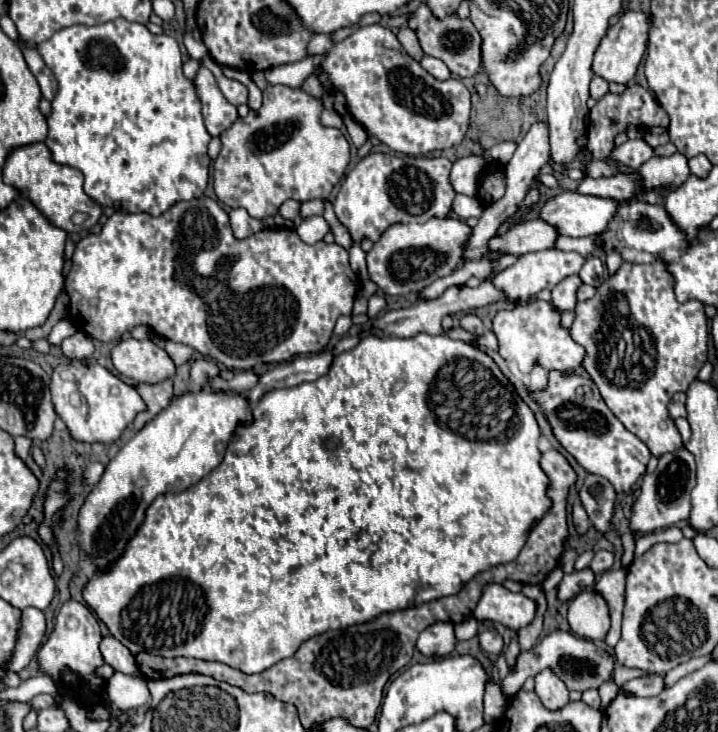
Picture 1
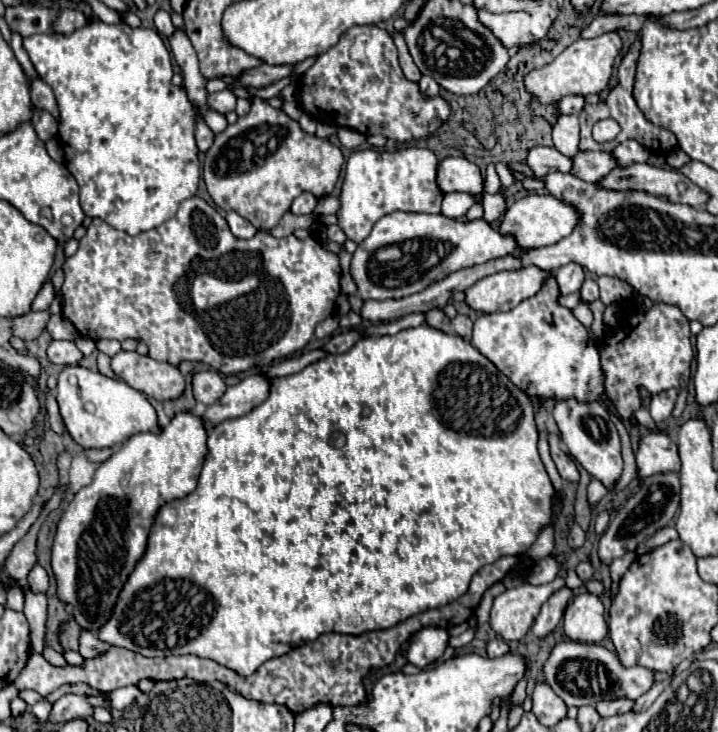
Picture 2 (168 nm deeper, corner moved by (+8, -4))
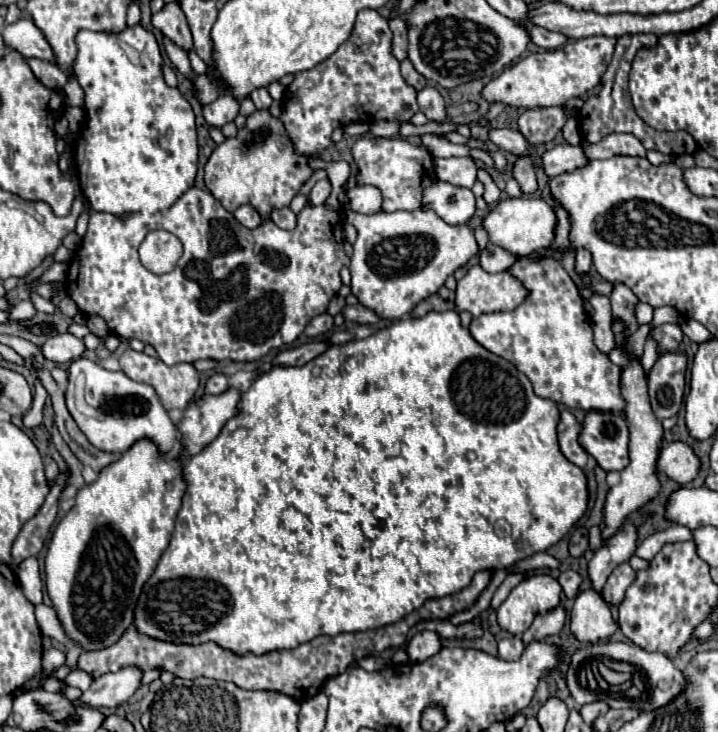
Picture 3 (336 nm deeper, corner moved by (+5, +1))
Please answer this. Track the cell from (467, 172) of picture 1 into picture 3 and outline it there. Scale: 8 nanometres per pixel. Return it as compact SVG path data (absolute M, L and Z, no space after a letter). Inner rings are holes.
M471 156L463 158L433 158L437 180L449 182L453 186L471 188L477 180L477 166Z

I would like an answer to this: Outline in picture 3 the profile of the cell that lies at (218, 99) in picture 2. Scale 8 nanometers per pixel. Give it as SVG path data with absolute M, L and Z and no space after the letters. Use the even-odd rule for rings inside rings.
M223 94L215 102L203 106L203 116L207 124L213 128L223 128L227 122L233 122L237 114L239 114L239 104L229 94Z

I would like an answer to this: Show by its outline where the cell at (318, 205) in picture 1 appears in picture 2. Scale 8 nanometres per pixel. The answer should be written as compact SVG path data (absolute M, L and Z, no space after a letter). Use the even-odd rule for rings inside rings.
M322 197L322 199L318 199L318 205L314 209L314 215L336 213L336 211L338 211L338 197Z

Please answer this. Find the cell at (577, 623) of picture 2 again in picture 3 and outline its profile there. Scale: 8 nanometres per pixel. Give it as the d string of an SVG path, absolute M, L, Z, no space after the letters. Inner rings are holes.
M587 588L577 594L571 610L571 632L577 640L585 644L607 642L617 630L619 624L611 616L611 608L597 592Z

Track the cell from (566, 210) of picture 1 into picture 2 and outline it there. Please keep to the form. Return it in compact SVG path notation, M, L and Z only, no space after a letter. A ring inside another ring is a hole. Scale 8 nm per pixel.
M528 195L514 205L510 205L500 221L500 231L502 233L514 233L518 239L518 247L544 247L544 245L554 245L560 239L568 237L574 227L580 223L580 211L552 195Z

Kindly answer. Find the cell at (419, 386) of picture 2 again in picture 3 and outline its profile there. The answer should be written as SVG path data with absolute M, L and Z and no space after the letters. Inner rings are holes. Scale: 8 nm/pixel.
M429 312L421 318L405 318L399 320L387 328L381 328L379 332L371 334L369 338L363 340L351 340L347 344L341 346L331 346L329 350L325 350L323 354L319 354L317 358L313 358L311 362L303 364L303 366L275 366L269 372L257 376L251 384L251 388L247 392L241 394L239 406L237 406L237 414L223 426L221 434L197 456L193 456L191 460L187 460L183 464L183 480L187 484L187 490L183 494L183 506L177 514L175 520L175 530L171 536L171 542L167 546L167 550L163 552L153 576L147 580L147 584L143 586L143 594L137 602L137 610L135 610L135 626L137 630L141 630L143 634L149 634L151 638L161 638L167 642L177 642L177 644L201 644L201 642L217 642L219 646L225 646L229 650L237 650L237 654L265 654L271 650L287 650L287 648L297 648L299 644L305 644L321 634L327 636L337 636L341 632L363 632L363 630L371 630L371 628L381 628L387 624L393 624L397 620L401 620L403 616L411 614L413 610L421 608L423 602L427 598L441 598L441 596L449 596L449 594L457 594L463 588L467 588L475 576L475 572L481 570L503 570L513 566L515 562L529 558L537 552L547 550L549 546L557 544L571 528L573 524L585 514L587 510L587 502L589 502L589 490L587 490L587 478L585 472L575 466L573 462L569 462L557 442L557 424L559 424L559 408L553 400L549 398L539 398L533 392L533 386L529 382L529 378L525 374L521 374L509 360L495 356L493 352L485 350L469 332L469 328L465 328L459 320L457 312Z

